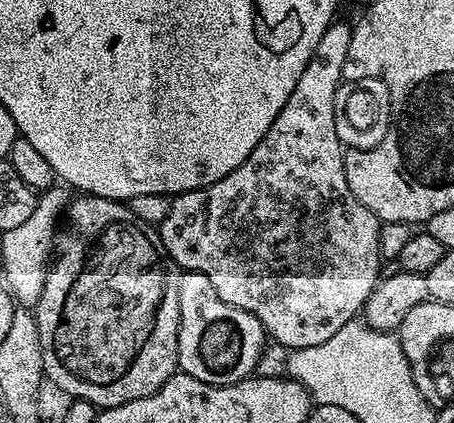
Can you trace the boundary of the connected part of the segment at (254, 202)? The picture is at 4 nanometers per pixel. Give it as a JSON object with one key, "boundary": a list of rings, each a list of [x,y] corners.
{"boundary":[[[331,22],[324,36],[320,36],[320,44],[316,44],[316,52],[312,52],[304,72],[300,72],[288,104],[280,108],[280,116],[272,120],[272,128],[264,132],[248,160],[216,184],[173,195],[168,212],[157,227],[168,256],[172,256],[179,271],[208,276],[220,300],[252,312],[267,335],[286,346],[287,351],[312,348],[336,336],[344,324],[363,313],[366,301],[380,281],[380,223],[372,211],[352,196],[346,179],[344,147],[336,136],[334,97],[343,81],[348,44],[352,44],[351,23]]]}

